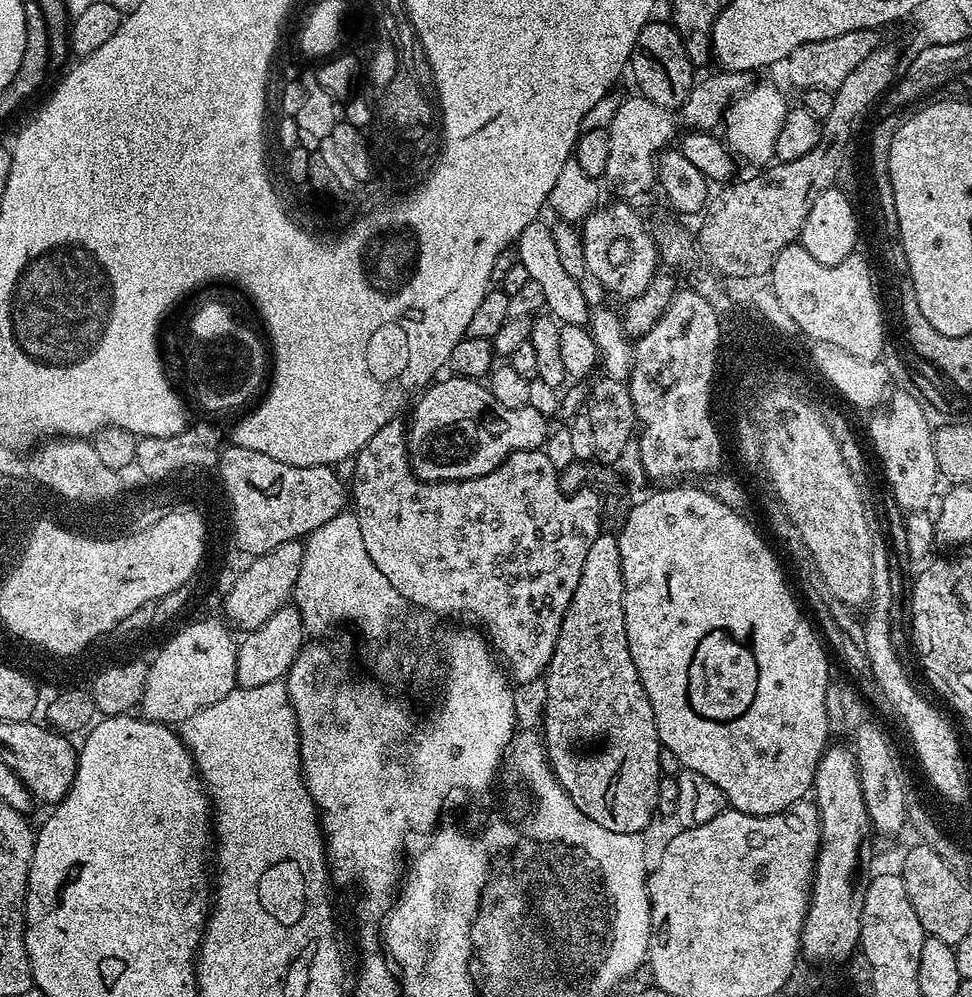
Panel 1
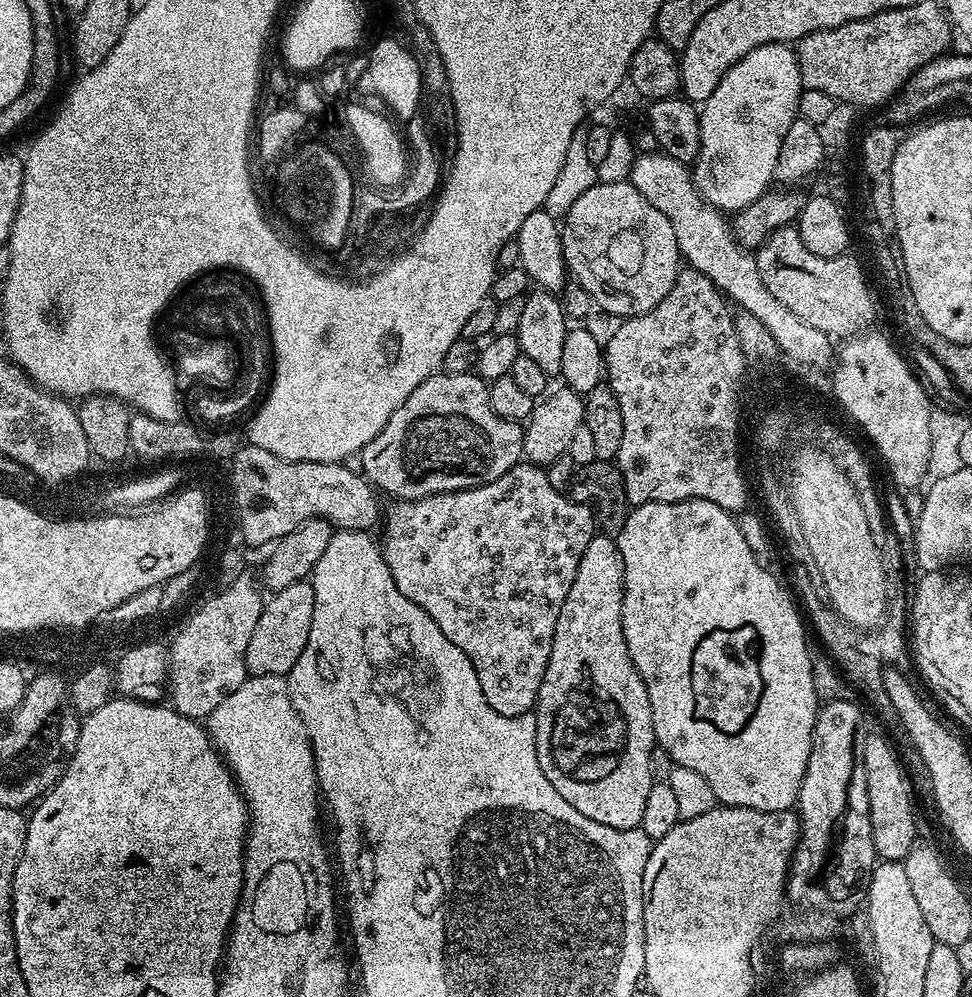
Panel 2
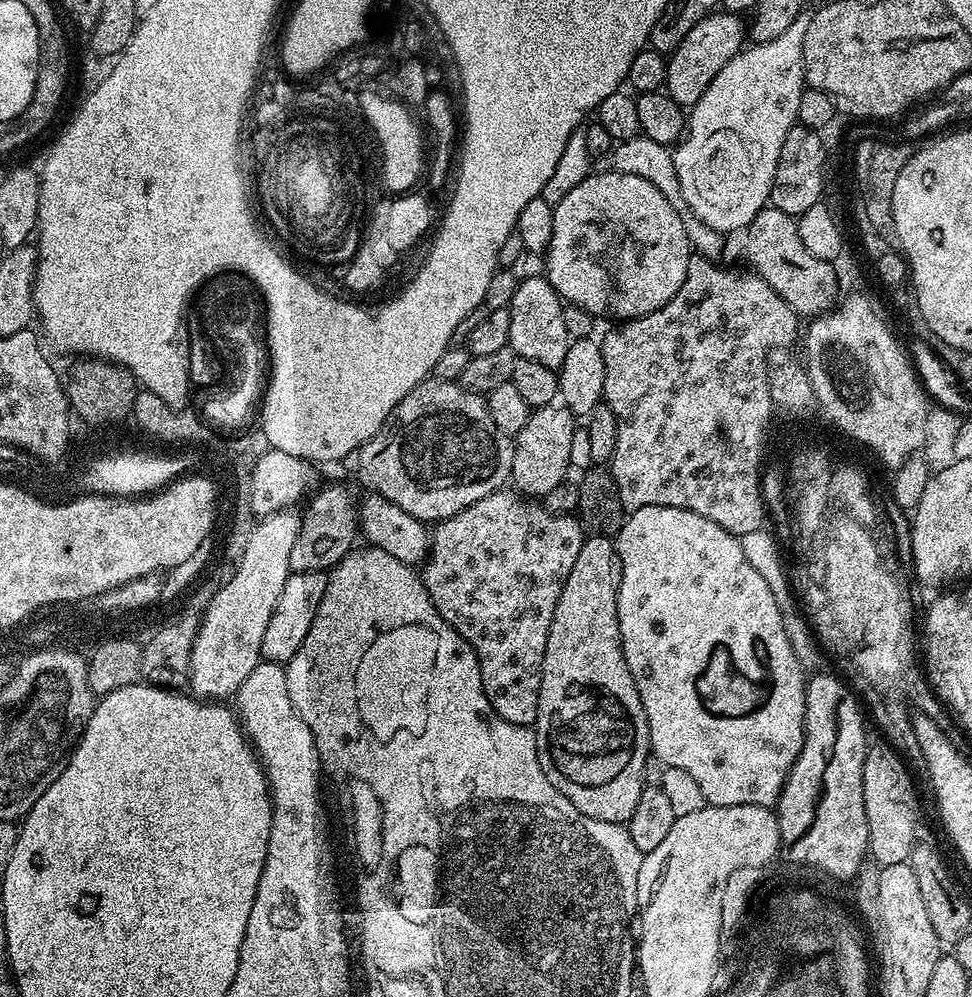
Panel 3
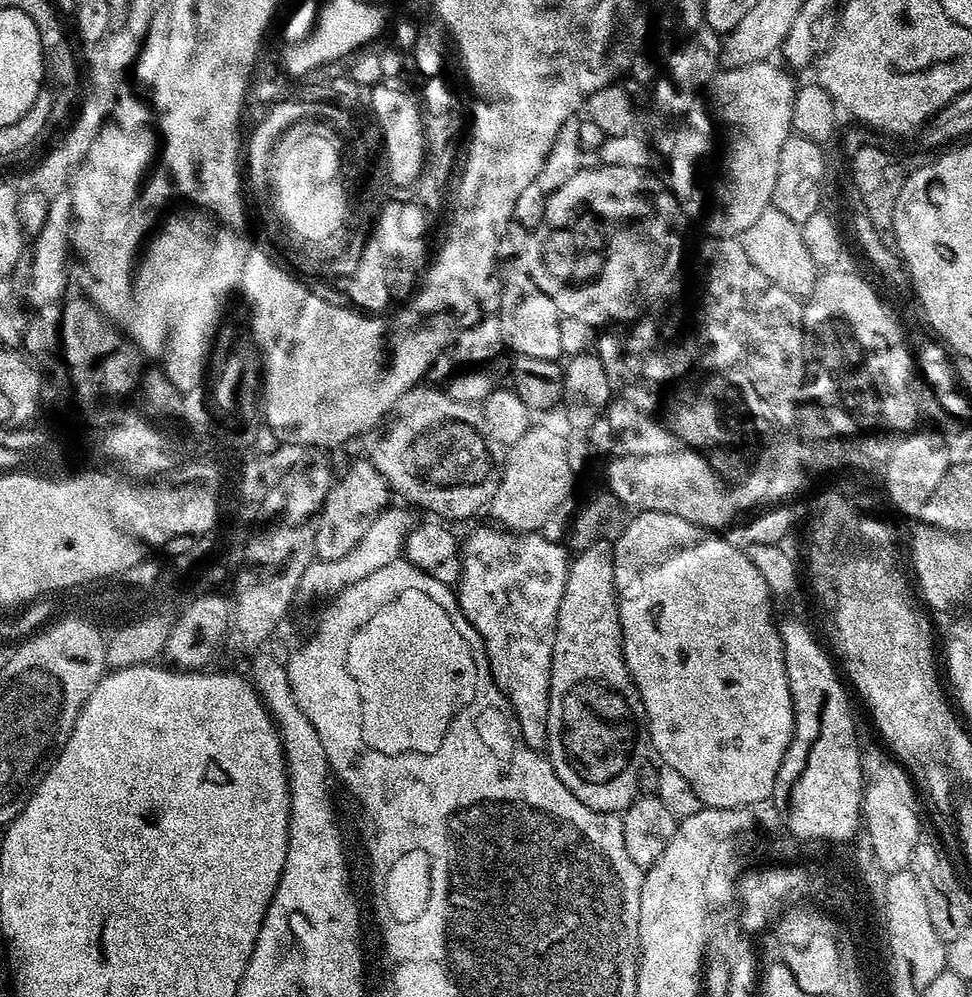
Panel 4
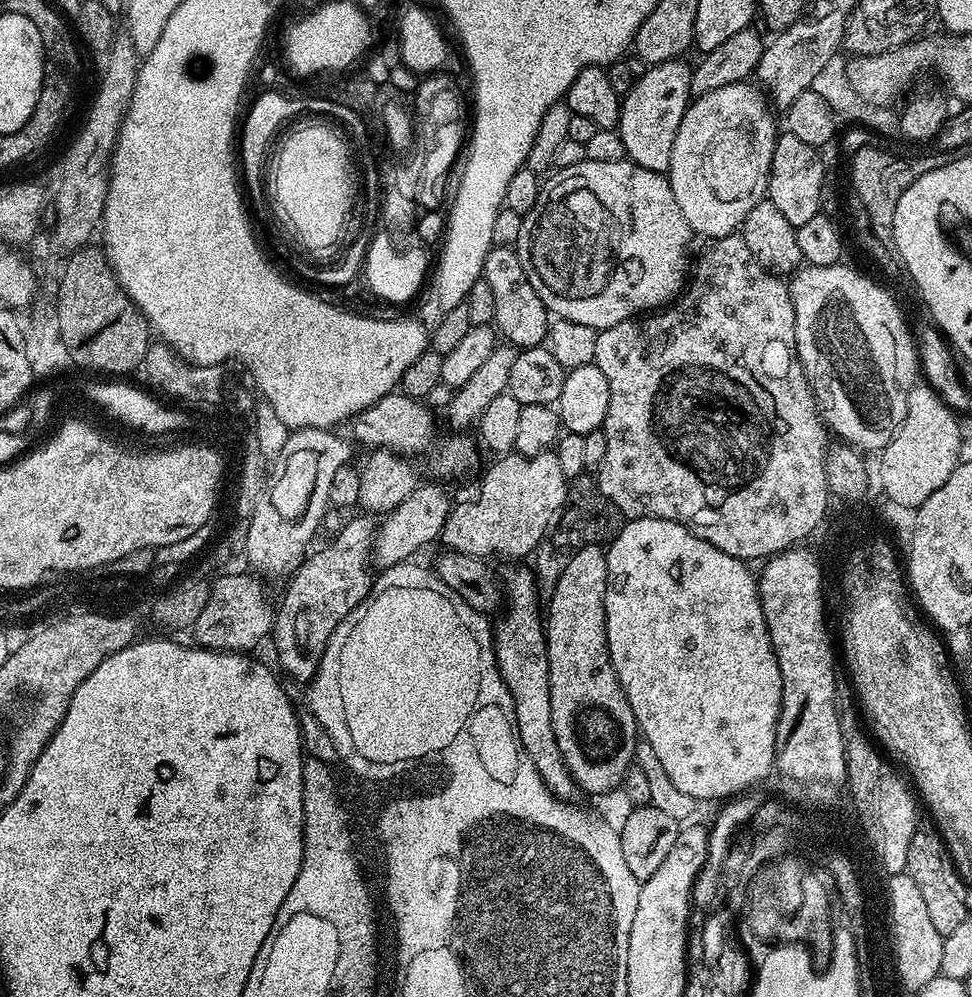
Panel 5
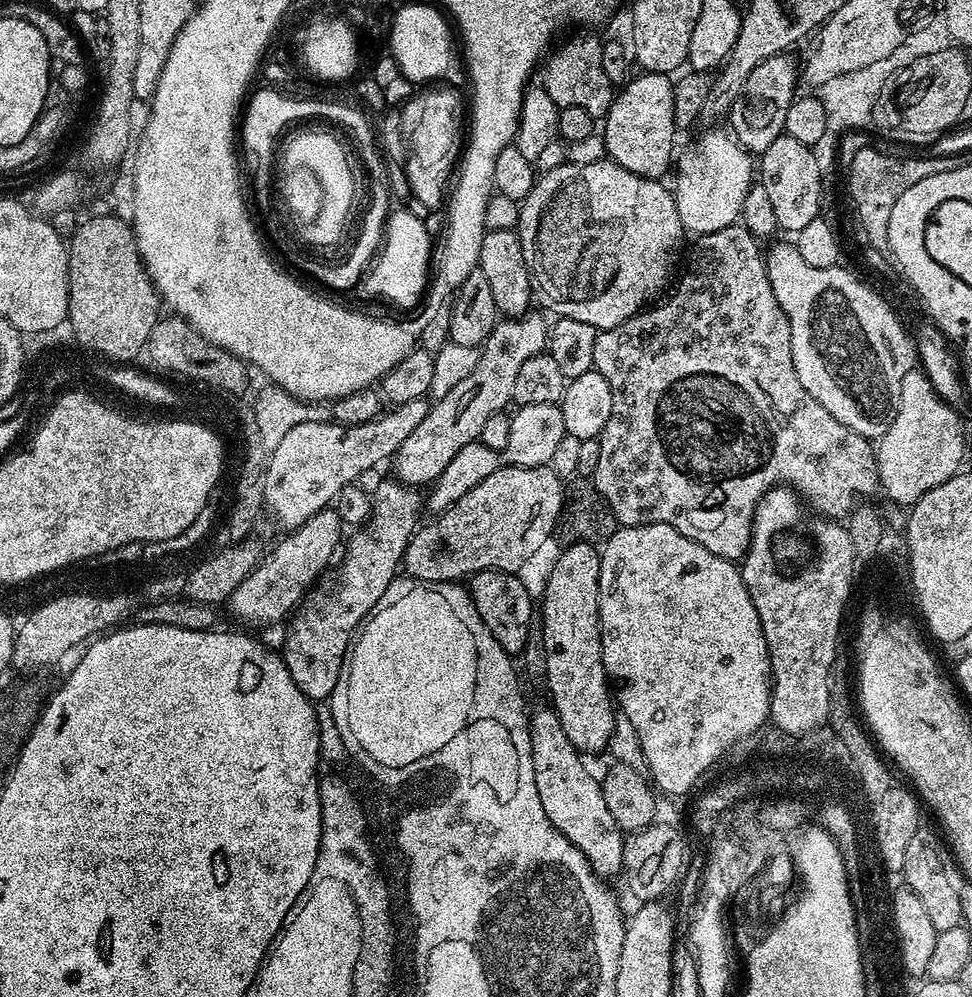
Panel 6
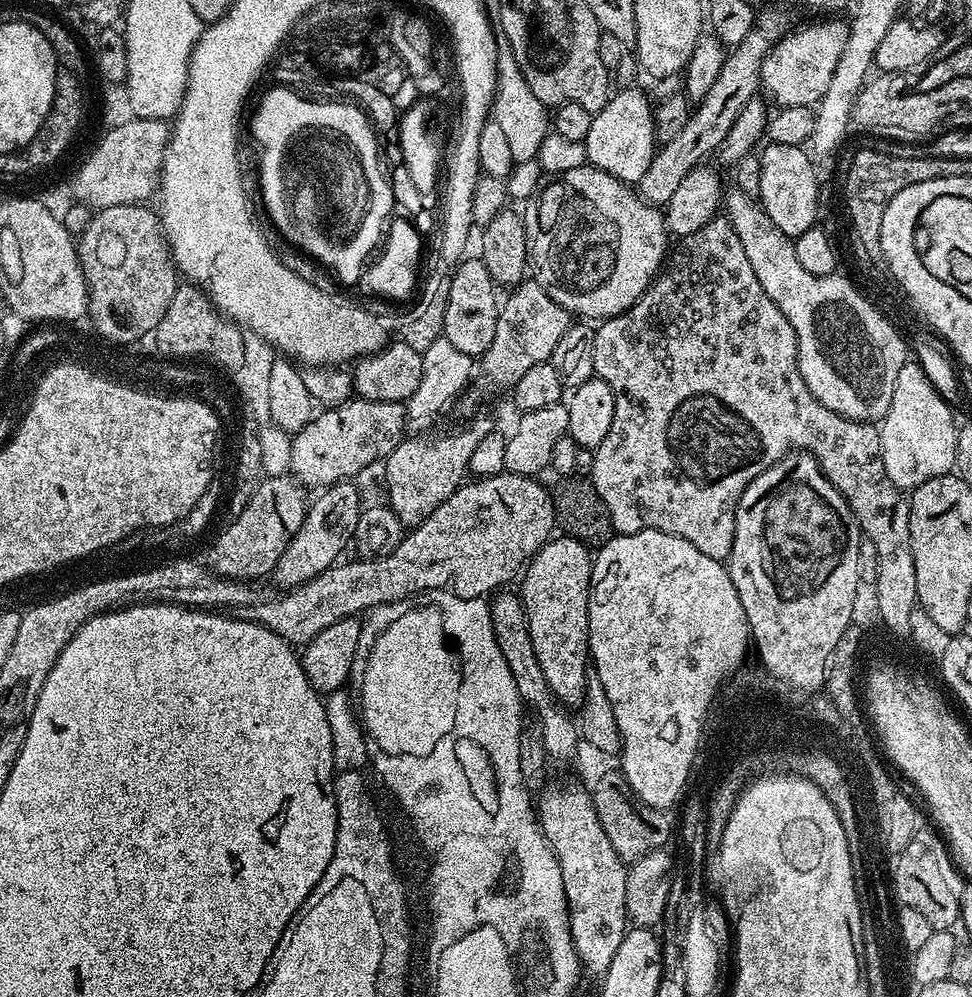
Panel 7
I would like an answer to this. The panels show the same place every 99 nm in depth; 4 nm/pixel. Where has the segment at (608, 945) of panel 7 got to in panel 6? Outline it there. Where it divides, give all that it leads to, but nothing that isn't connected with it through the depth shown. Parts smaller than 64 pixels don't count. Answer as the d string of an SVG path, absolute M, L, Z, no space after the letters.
M551 706L540 708L528 717L528 733L530 734L530 750L534 762L534 786L538 786L538 799L542 801L542 810L546 810L546 818L562 835L590 862L596 875L601 878L609 878L621 871L624 867L622 862L622 850L624 849L625 833L614 822L614 814L610 814L610 806L606 806L606 798L602 794L602 786L597 777L592 777L590 769L584 765L585 757L566 738L566 730L562 730L562 722L558 718L556 709Z

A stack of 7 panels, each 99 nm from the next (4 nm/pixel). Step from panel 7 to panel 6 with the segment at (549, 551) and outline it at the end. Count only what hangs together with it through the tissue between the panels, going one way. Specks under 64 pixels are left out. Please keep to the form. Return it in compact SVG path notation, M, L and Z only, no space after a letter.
M572 542L567 547L568 549L553 562L552 569L548 572L548 581L544 584L544 605L541 608L539 605L538 608L539 623L540 620L544 623L544 672L548 675L548 692L552 695L550 704L551 707L556 709L558 718L562 722L562 730L566 730L566 738L570 738L570 742L582 754L600 751L603 753L607 749L610 738L612 737L614 722L618 714L614 709L614 696L610 691L610 681L604 669L604 663L602 662L602 646L600 645L600 552L597 545L594 544Z

